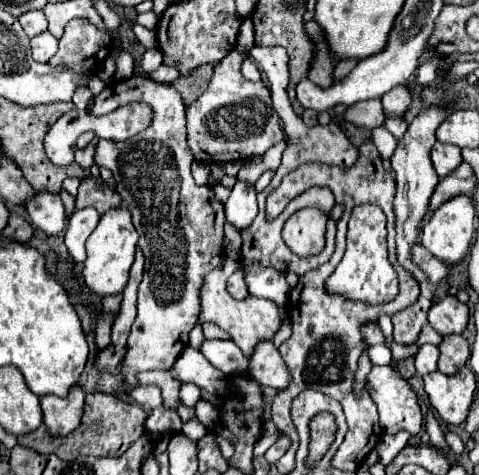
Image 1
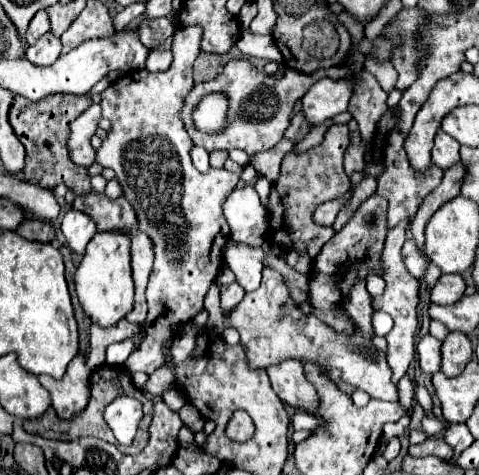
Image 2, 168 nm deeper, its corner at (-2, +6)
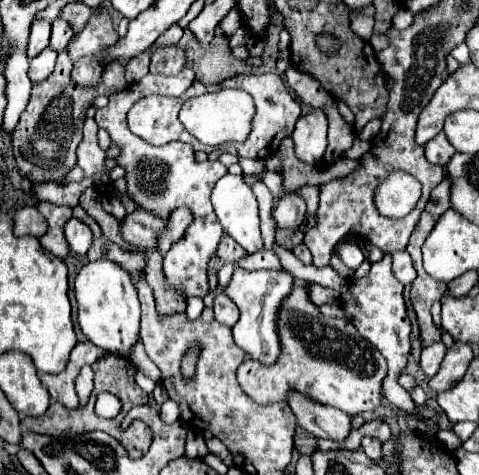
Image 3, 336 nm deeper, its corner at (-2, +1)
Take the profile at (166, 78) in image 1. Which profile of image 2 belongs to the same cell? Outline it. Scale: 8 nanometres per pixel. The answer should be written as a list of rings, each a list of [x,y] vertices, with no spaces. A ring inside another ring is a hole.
[[[155,49],[149,53],[145,69],[147,71],[165,71],[171,65],[171,51],[163,51],[163,49]]]

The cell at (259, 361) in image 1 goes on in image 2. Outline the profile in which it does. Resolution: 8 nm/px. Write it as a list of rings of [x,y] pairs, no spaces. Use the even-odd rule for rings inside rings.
[[[287,359],[279,365],[273,365],[267,369],[267,375],[271,379],[273,391],[279,395],[281,401],[295,409],[305,409],[309,413],[315,413],[319,409],[319,395],[315,385],[307,381],[303,365],[295,359]]]

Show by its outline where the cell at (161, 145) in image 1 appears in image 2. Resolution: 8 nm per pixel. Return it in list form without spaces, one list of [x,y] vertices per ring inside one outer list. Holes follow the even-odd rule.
[[[197,25],[177,29],[173,35],[171,48],[173,61],[167,71],[157,73],[151,73],[146,69],[133,71],[121,77],[119,81],[111,83],[101,93],[103,117],[111,121],[111,127],[107,131],[101,149],[97,149],[97,163],[115,171],[127,201],[137,213],[139,231],[145,231],[155,243],[155,267],[147,285],[147,303],[151,313],[145,327],[149,329],[149,337],[145,337],[139,349],[133,351],[131,357],[125,361],[127,371],[151,373],[165,363],[161,345],[171,339],[169,327],[191,321],[203,309],[205,293],[209,291],[223,263],[221,249],[225,249],[225,243],[229,241],[229,225],[223,217],[221,203],[225,201],[231,187],[239,183],[239,175],[227,171],[225,167],[221,169],[211,167],[207,173],[197,171],[189,157],[189,149],[193,147],[193,143],[183,127],[183,121],[179,119],[183,99],[193,87],[193,61],[201,53],[201,33],[203,31]]]

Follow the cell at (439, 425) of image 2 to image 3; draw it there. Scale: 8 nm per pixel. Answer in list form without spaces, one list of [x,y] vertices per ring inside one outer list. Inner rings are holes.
[[[439,430],[439,432],[437,432],[437,440],[439,440],[447,450],[451,450],[451,452],[461,446],[461,442],[459,442],[459,438],[455,436],[453,430]]]

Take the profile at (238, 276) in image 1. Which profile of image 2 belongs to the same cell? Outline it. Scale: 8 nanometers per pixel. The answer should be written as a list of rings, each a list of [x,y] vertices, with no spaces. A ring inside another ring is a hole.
[[[231,283],[231,285],[221,287],[221,309],[223,309],[225,317],[231,313],[231,309],[235,309],[235,305],[239,305],[243,295],[245,295],[245,291],[241,289],[239,283]]]

